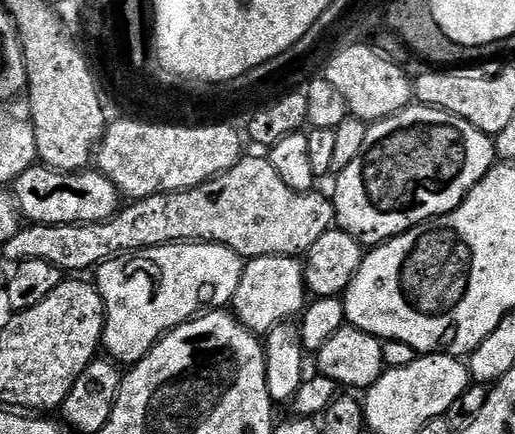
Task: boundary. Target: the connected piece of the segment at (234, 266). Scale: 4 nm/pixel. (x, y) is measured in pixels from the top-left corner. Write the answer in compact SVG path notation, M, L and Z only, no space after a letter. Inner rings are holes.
M170 242L168 246L149 246L146 250L102 262L95 270L95 285L105 305L104 353L118 364L143 361L153 345L176 326L206 312L228 307L235 296L235 288L239 288L244 267L245 262L235 251L214 242Z

